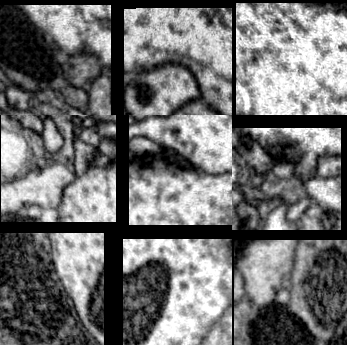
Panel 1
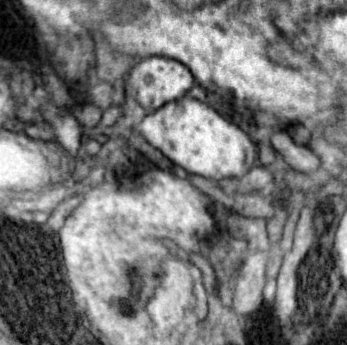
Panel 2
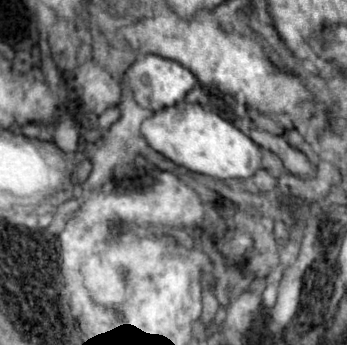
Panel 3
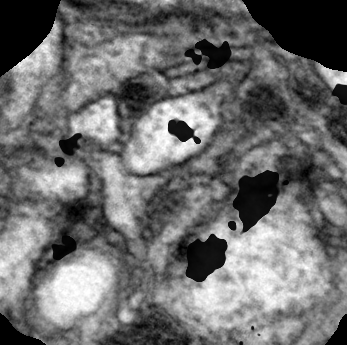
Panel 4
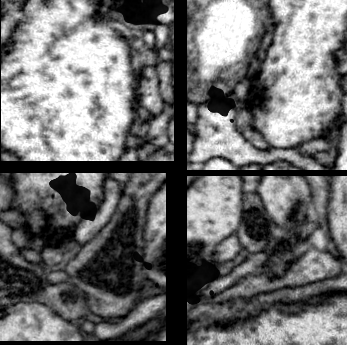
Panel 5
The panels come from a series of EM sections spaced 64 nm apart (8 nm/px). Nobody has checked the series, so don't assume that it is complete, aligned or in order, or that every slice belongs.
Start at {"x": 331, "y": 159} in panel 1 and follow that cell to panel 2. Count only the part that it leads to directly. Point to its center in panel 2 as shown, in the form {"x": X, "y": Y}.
{"x": 335, "y": 160}

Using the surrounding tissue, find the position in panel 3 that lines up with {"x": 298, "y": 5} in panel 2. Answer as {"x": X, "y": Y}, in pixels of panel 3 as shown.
{"x": 302, "y": 13}

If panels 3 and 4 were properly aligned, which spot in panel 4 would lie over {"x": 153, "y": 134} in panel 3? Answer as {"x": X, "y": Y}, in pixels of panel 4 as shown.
{"x": 133, "y": 166}

